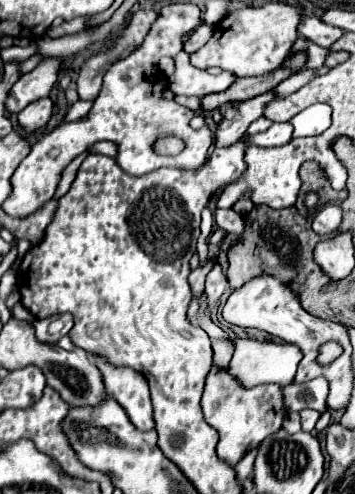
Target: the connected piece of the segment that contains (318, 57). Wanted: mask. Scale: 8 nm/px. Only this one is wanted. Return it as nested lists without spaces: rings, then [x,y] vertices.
[[[298,38],[296,44],[294,44],[294,48],[292,48],[292,52],[300,52],[300,50],[308,52],[308,62],[306,62],[304,70],[306,70],[306,68],[318,70],[318,68],[324,64],[324,58],[332,52],[330,48],[322,48],[322,46],[318,46],[318,44],[314,44],[314,42],[306,40],[306,38]]]

